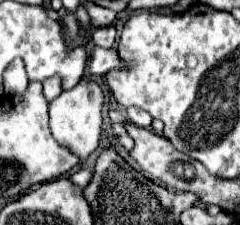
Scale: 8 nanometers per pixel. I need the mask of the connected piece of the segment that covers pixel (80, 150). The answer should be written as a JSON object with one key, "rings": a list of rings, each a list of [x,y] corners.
{"rings":[[[81,79],[73,89],[63,91],[57,99],[49,103],[49,117],[51,117],[51,131],[53,137],[59,143],[65,143],[73,153],[77,153],[81,159],[87,159],[97,147],[99,147],[99,137],[101,137],[101,109],[103,109],[103,91],[99,83],[93,79]]]}

